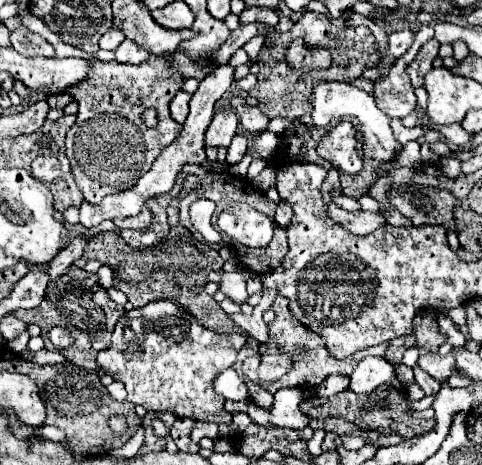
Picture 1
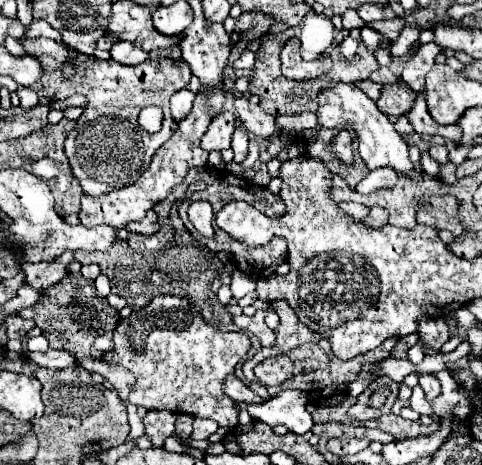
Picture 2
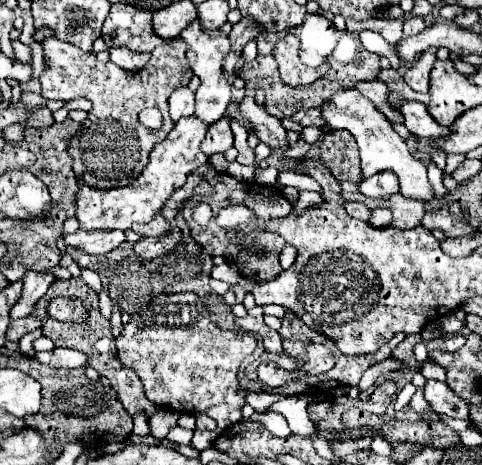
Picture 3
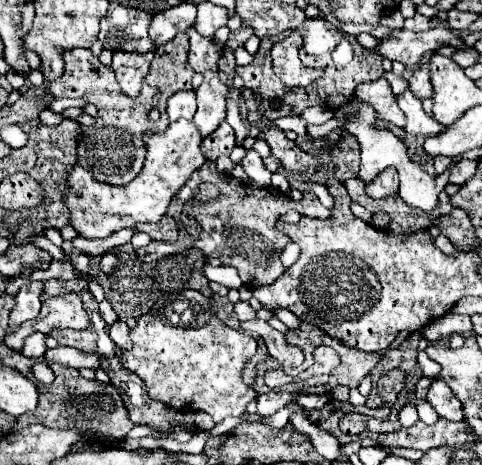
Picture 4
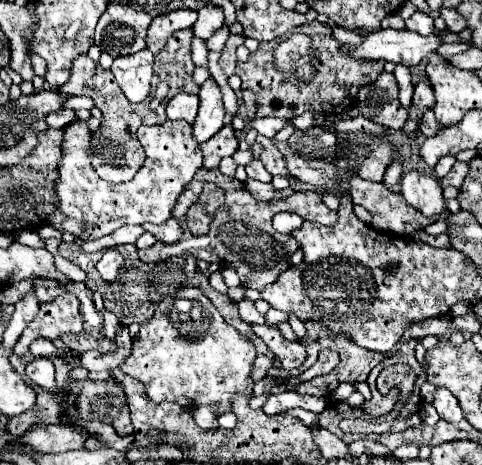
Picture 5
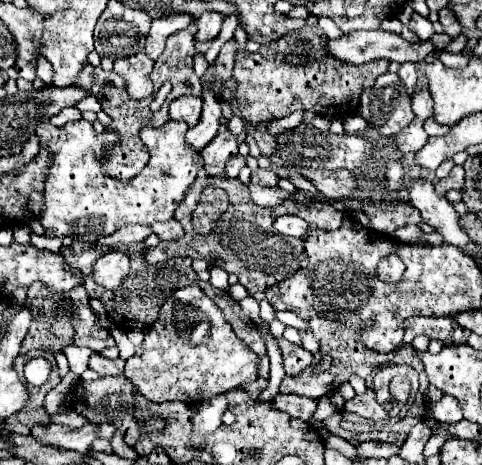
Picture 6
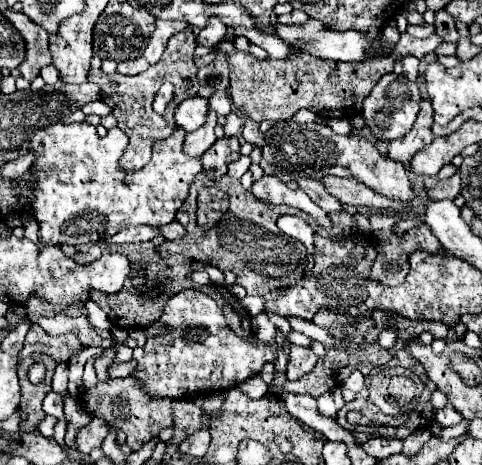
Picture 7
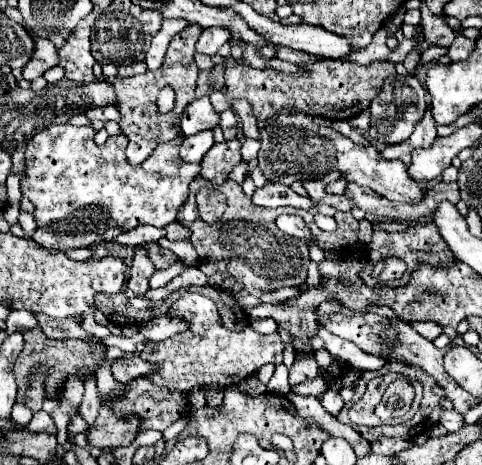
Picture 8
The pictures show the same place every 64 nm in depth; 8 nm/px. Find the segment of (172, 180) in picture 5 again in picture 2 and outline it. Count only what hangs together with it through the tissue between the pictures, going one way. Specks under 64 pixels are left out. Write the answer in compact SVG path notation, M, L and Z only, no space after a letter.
M196 94L192 112L184 120L178 122L178 130L174 132L174 136L154 154L150 168L142 172L142 176L140 176L140 180L136 184L114 190L114 192L110 192L106 196L98 196L98 198L92 198L92 196L86 196L86 194L82 196L82 208L78 212L80 224L86 226L86 228L92 228L92 226L98 226L98 224L108 224L108 226L114 226L114 228L122 228L124 224L128 224L132 220L144 218L144 214L156 202L164 200L170 194L170 190L182 182L188 168L206 166L208 152L202 150L200 138L208 130L210 122L212 122L212 116L208 116L208 104L204 104L204 96Z

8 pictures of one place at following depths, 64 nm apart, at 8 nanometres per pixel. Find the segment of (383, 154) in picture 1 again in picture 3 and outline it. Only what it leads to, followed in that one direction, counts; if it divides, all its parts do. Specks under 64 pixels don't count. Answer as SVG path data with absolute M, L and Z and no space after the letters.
M346 88L338 90L328 102L320 106L324 124L328 128L344 128L354 134L358 148L360 148L360 160L362 160L362 172L364 178L380 172L380 170L392 170L400 178L400 192L408 198L420 198L420 200L430 200L434 196L434 190L428 182L426 176L426 164L416 160L406 142L394 132L390 120L362 94L356 92L356 88Z

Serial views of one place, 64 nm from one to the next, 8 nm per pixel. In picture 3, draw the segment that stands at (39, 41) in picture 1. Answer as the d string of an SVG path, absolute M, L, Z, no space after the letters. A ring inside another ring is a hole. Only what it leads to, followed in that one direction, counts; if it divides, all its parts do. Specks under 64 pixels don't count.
M44 38L40 44L44 50L44 70L40 76L42 96L50 100L80 96L92 100L88 118L84 120L80 132L72 136L68 146L68 152L74 158L74 174L90 188L116 188L132 184L146 168L152 148L160 144L174 126L168 114L168 96L176 88L186 86L194 76L184 56L186 44L176 38L166 46L156 48L144 70L134 74L127 74L114 62L100 62L95 53L82 52L80 48L56 38ZM150 106L158 106L164 114L164 126L156 132L146 130L138 122L140 110Z

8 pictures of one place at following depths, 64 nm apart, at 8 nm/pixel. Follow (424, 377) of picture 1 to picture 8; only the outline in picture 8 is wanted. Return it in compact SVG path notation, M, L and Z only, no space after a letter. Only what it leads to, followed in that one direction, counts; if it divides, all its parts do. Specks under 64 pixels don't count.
M442 410L440 414L440 424L448 430L448 432L458 432L464 424L464 416L458 414L456 410Z

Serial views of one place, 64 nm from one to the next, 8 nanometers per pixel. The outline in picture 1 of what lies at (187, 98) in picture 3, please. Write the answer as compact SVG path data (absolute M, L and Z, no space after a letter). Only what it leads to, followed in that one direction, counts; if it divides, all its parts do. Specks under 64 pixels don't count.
M178 92L172 102L170 102L170 112L172 112L172 118L178 122L178 124L184 124L186 116L188 116L188 102L190 102L190 94L188 92Z

